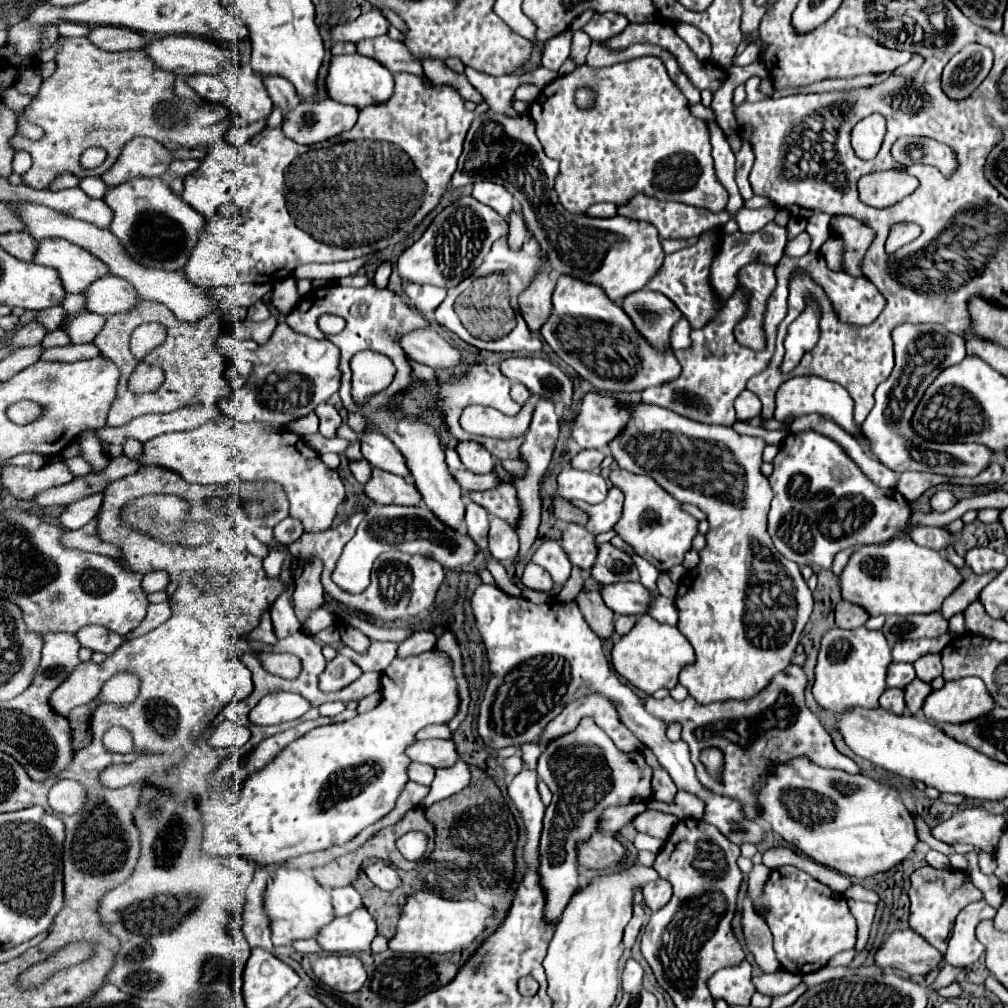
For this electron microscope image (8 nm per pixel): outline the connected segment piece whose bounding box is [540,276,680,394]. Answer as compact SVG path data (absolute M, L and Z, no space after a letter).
M570 276L558 278L552 294L552 314L540 328L540 334L568 366L602 392L642 392L650 386L668 384L680 376L680 364L672 350L670 354L650 350L650 346L634 334L634 326L626 312L606 298L602 288Z

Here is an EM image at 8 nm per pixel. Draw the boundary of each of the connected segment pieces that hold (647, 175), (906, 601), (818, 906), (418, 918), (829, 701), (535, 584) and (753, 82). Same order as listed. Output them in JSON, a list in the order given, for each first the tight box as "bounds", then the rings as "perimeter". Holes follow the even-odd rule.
[{"bounds":[530,56,728,214],"perimeter":[[[642,56],[606,68],[592,68],[588,64],[578,66],[570,74],[560,76],[552,84],[544,86],[540,96],[530,106],[530,116],[536,122],[536,134],[546,154],[560,162],[560,174],[554,188],[558,190],[558,198],[562,202],[564,180],[564,206],[570,212],[584,214],[592,204],[598,202],[612,202],[616,206],[622,206],[638,192],[644,192],[658,200],[702,206],[710,212],[720,212],[726,208],[728,194],[718,182],[712,166],[710,130],[702,120],[690,114],[686,96],[670,80],[660,58]],[[578,86],[590,86],[596,92],[592,110],[584,112],[574,106],[574,90]]]},{"bounds":[840,534,962,616],"perimeter":[[[906,534],[894,536],[890,542],[862,546],[852,552],[844,572],[840,574],[842,598],[868,610],[870,616],[890,614],[930,614],[938,612],[944,598],[962,582],[962,574],[942,554],[914,544]]]},{"bounds":[756,866,856,974],"perimeter":[[[782,866],[770,872],[762,896],[756,902],[756,912],[772,930],[774,952],[782,970],[792,974],[816,972],[824,968],[834,954],[850,950],[856,944],[856,922],[854,918],[844,918],[850,916],[846,898],[834,894],[794,866]]]},{"bounds":[388,892,492,954],"perimeter":[[[414,892],[406,896],[400,908],[396,934],[388,940],[388,948],[397,954],[446,954],[468,946],[486,926],[492,908],[470,900],[444,900],[434,892]]]},{"bounds":[812,626,890,714],"perimeter":[[[834,626],[820,640],[812,694],[820,706],[834,714],[848,706],[876,708],[880,694],[886,690],[886,668],[890,662],[890,646],[880,630],[868,630],[864,626],[842,630]]]},{"bounds":[522,562,552,592],"perimeter":[[[528,562],[526,570],[524,570],[524,576],[522,576],[522,584],[526,588],[532,588],[532,590],[548,592],[552,588],[552,578],[546,570],[542,570],[542,566],[538,566],[534,562]]]},{"bounds":[746,76,766,102],"perimeter":[[[752,76],[752,78],[748,78],[748,80],[746,80],[746,94],[748,94],[748,98],[746,98],[746,100],[756,102],[756,100],[766,98],[766,96],[762,96],[762,94],[758,92],[758,84],[760,84],[760,82],[761,79],[758,76]]]}]

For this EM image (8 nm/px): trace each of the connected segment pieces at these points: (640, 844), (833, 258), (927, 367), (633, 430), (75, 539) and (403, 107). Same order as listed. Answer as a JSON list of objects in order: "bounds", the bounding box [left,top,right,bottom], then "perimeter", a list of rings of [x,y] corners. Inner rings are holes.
[{"bounds":[633,832,664,854],"perimeter":[[[637,832],[633,844],[638,850],[648,850],[657,854],[662,849],[664,841],[645,833]]]},{"bounds":[820,236,842,270],"perimeter":[[[830,236],[826,240],[826,244],[823,244],[820,248],[820,253],[826,258],[827,266],[830,266],[831,270],[840,270],[840,254],[842,254],[842,248],[840,248],[840,240]]]},{"bounds":[860,324,992,476],"perimeter":[[[900,324],[892,332],[896,366],[886,382],[876,388],[876,404],[868,418],[860,424],[860,434],[868,440],[872,456],[894,472],[918,470],[934,472],[942,476],[978,476],[990,462],[992,452],[978,444],[948,442],[938,444],[918,436],[908,424],[894,426],[894,420],[912,420],[912,414],[922,400],[926,388],[936,380],[936,376],[964,360],[964,340],[948,332],[940,324]]]},{"bounds":[610,404,812,704],"perimeter":[[[636,404],[630,428],[610,442],[610,452],[620,468],[646,474],[666,492],[674,494],[676,500],[696,504],[710,524],[706,546],[700,550],[700,564],[686,572],[676,594],[680,612],[678,630],[688,638],[696,654],[696,660],[680,672],[680,684],[702,704],[726,698],[752,698],[758,694],[758,690],[770,682],[770,676],[788,666],[800,632],[812,614],[812,594],[798,564],[778,554],[766,532],[772,488],[768,478],[760,472],[764,446],[766,442],[762,438],[740,436],[728,426],[706,426],[650,404]]]},{"bounds":[62,517,122,558],"perimeter":[[[97,517],[90,520],[86,526],[72,530],[72,532],[64,532],[62,542],[70,548],[80,548],[80,550],[88,550],[88,552],[98,552],[98,554],[106,554],[106,556],[114,556],[114,558],[122,558],[122,550],[112,544],[112,542],[104,542],[100,540],[97,530]]]},{"bounds":[10,38,474,288],"perimeter":[[[60,38],[60,52],[58,52],[58,56],[56,56],[56,72],[52,74],[52,78],[46,78],[46,80],[42,82],[42,88],[40,88],[38,96],[36,96],[36,98],[26,106],[26,110],[22,112],[22,118],[26,118],[26,122],[36,124],[36,126],[42,126],[46,134],[44,134],[44,138],[38,140],[38,142],[28,140],[28,138],[22,136],[22,134],[16,134],[16,136],[10,140],[10,146],[12,146],[16,152],[28,152],[28,150],[30,150],[32,168],[22,176],[22,180],[24,180],[26,186],[36,188],[36,190],[48,188],[48,186],[52,184],[52,180],[56,180],[58,176],[62,176],[62,174],[66,174],[66,172],[78,176],[80,180],[86,178],[86,176],[102,176],[102,174],[116,162],[116,158],[118,158],[120,152],[122,152],[122,146],[124,146],[128,140],[136,138],[136,136],[148,136],[148,138],[160,142],[162,146],[170,150],[176,150],[176,148],[200,148],[200,146],[206,148],[206,156],[204,156],[202,164],[200,164],[200,168],[194,170],[192,174],[188,174],[188,176],[184,178],[184,192],[182,192],[182,198],[184,198],[190,206],[194,206],[194,210],[198,210],[202,216],[206,216],[206,230],[202,232],[202,240],[200,240],[198,246],[194,248],[194,254],[190,256],[190,262],[188,262],[186,268],[184,268],[186,280],[188,280],[190,284],[202,286],[202,288],[208,288],[208,286],[238,286],[238,284],[246,284],[246,282],[254,282],[254,284],[268,284],[268,282],[272,282],[272,284],[276,284],[276,282],[280,282],[280,280],[284,280],[284,278],[290,278],[290,276],[294,274],[294,270],[296,270],[298,266],[302,266],[302,264],[312,264],[312,262],[324,264],[324,262],[354,260],[354,258],[362,258],[362,256],[368,256],[368,254],[378,252],[380,240],[384,240],[386,244],[394,244],[394,240],[396,240],[396,244],[402,242],[402,240],[406,240],[406,238],[414,232],[414,228],[424,220],[424,216],[426,216],[428,212],[432,212],[432,210],[440,204],[442,196],[446,194],[448,184],[450,184],[450,178],[452,178],[452,174],[454,174],[454,170],[456,170],[458,156],[462,154],[464,136],[466,136],[466,132],[468,132],[468,128],[470,128],[470,122],[472,122],[472,118],[474,118],[474,112],[468,112],[468,110],[464,108],[464,100],[460,98],[460,94],[458,94],[454,88],[450,88],[450,86],[432,86],[432,88],[426,88],[426,86],[422,84],[422,78],[420,78],[420,76],[400,72],[400,74],[394,74],[394,82],[396,82],[396,84],[394,84],[394,94],[392,94],[386,102],[360,108],[358,122],[354,124],[354,128],[348,130],[348,132],[342,132],[340,136],[336,136],[336,138],[332,138],[332,140],[326,140],[326,142],[322,142],[322,144],[314,144],[314,146],[308,146],[308,148],[306,148],[306,146],[298,146],[298,144],[290,142],[288,138],[282,138],[282,130],[278,130],[278,128],[274,128],[274,130],[264,128],[260,134],[256,134],[252,140],[248,140],[242,148],[236,148],[236,146],[232,146],[230,142],[224,140],[226,130],[228,130],[228,126],[230,126],[230,120],[228,120],[228,114],[230,114],[230,112],[224,110],[222,104],[206,104],[206,106],[198,108],[198,106],[194,106],[192,102],[178,98],[178,96],[174,94],[174,78],[176,78],[174,74],[170,74],[170,72],[166,72],[166,70],[158,70],[158,68],[150,62],[150,58],[146,58],[146,54],[144,54],[142,50],[104,52],[104,50],[96,48],[94,44],[90,44],[88,38]],[[90,146],[104,148],[104,150],[108,152],[108,158],[104,160],[104,164],[100,164],[100,166],[94,168],[94,170],[82,170],[80,164],[78,164],[78,158],[80,158],[80,154],[82,154],[84,150],[88,150]],[[322,156],[328,156],[328,158],[332,158],[332,156],[334,156],[334,158],[342,158],[342,162],[338,162],[338,164],[322,164],[322,162],[320,162]],[[294,160],[298,160],[298,172],[292,172],[292,176],[290,176],[290,166],[292,166]],[[312,184],[316,184],[316,192],[318,192],[316,198],[320,198],[320,202],[314,204],[314,206],[304,202],[304,198],[308,198],[308,188],[312,190]],[[226,202],[234,202],[234,204],[240,208],[240,214],[238,214],[236,218],[224,218],[224,216],[220,216],[220,214],[216,212],[216,208],[218,208],[220,204],[226,204]]]}]

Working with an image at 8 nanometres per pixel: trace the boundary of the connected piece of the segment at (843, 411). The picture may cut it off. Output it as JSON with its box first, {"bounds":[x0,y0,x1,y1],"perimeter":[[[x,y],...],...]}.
{"bounds":[774,376,864,440],"perimeter":[[[794,376],[790,380],[786,380],[778,392],[776,392],[776,410],[774,410],[774,418],[776,420],[784,420],[788,416],[804,416],[804,414],[812,414],[812,412],[818,412],[818,414],[824,414],[826,418],[838,422],[838,426],[846,428],[846,430],[852,430],[852,434],[856,434],[860,440],[864,440],[860,434],[858,434],[858,426],[854,424],[854,418],[852,418],[852,398],[850,394],[838,386],[836,382],[826,382],[822,378],[814,378],[814,376]]]}

